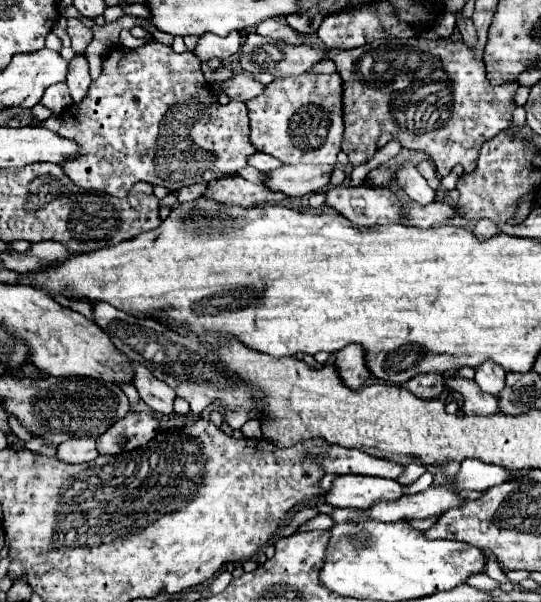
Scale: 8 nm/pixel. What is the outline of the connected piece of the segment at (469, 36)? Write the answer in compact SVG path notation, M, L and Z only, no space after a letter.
M462 19L462 21L458 21L458 27L460 27L460 35L462 35L464 43L470 45L470 47L474 47L474 45L478 43L478 35L476 35L476 29L474 29L472 19Z

